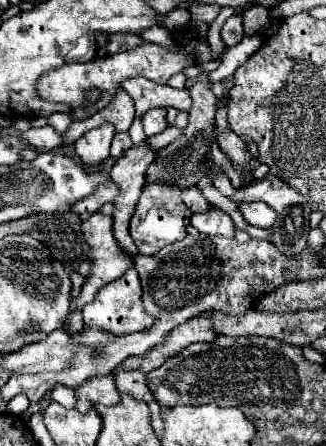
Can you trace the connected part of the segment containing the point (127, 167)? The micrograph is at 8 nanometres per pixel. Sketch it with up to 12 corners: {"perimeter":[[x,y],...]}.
{"perimeter":[[149,142],[131,146],[111,168],[121,188],[113,232],[131,256],[129,218],[155,152]]}

